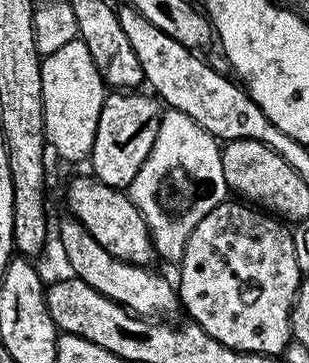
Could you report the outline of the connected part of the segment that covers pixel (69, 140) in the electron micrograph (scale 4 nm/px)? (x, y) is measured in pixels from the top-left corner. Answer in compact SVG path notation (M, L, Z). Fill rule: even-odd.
M80 41L63 44L51 55L42 56L39 64L41 69L41 97L45 113L45 135L52 152L56 151L63 159L75 163L78 159L86 160L93 149L93 137L97 133L99 108L105 98L105 84L102 74L98 72L89 49Z

